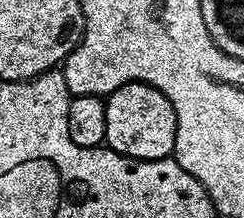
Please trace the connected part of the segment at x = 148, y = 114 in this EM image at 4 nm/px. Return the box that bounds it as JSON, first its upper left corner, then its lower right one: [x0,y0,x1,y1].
[105,84,177,160]

